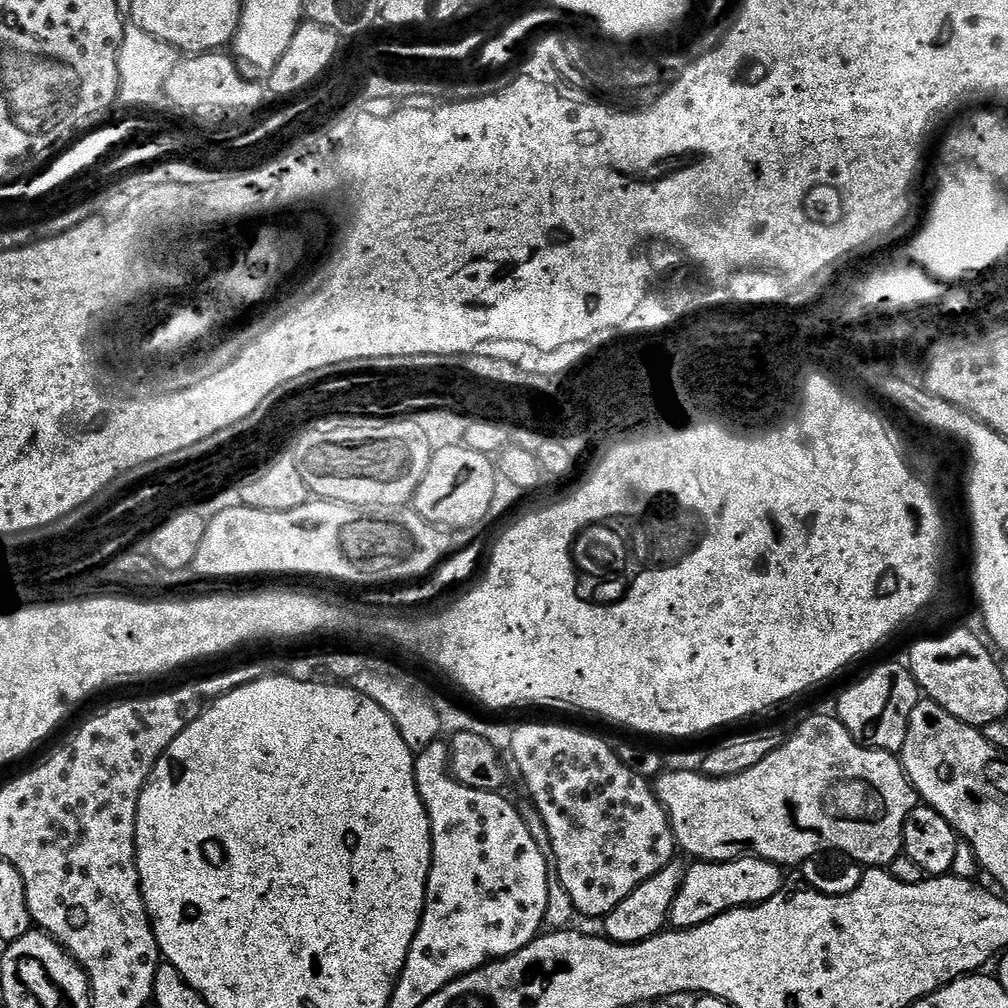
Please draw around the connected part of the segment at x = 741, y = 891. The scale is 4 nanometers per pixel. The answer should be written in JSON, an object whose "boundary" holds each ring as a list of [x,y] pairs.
{"boundary":[[[754,855],[741,856],[739,860],[725,860],[723,862],[696,862],[693,868],[689,867],[684,874],[684,881],[674,898],[670,924],[673,929],[693,928],[721,916],[723,912],[730,912],[733,908],[746,908],[754,904],[761,904],[774,894],[778,894],[785,887],[781,865],[771,864],[768,860],[761,860]]]}

